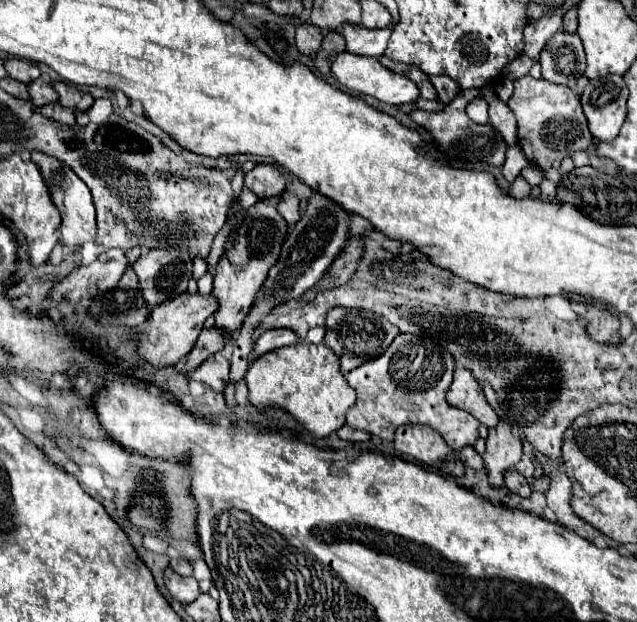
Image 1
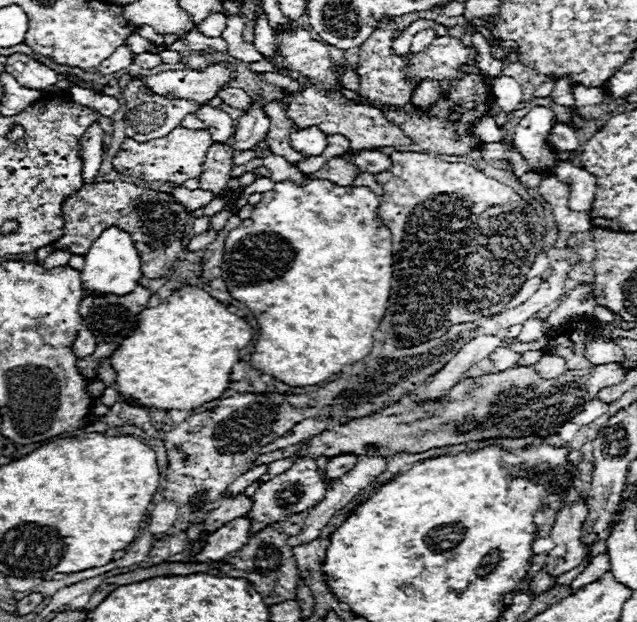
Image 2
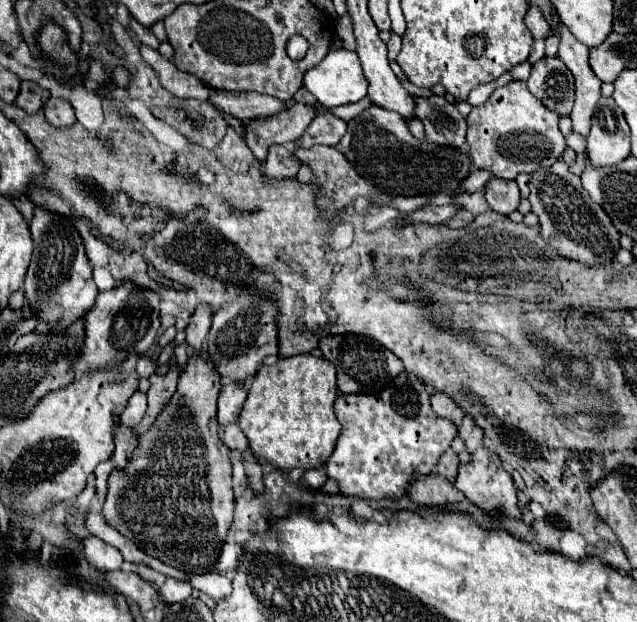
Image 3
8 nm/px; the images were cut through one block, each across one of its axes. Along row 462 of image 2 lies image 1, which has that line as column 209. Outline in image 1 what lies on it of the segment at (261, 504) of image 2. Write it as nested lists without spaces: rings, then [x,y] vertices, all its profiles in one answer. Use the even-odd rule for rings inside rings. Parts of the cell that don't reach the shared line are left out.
[[[180,294],[178,298],[170,298],[170,302],[162,302],[162,306],[156,306],[156,310],[150,314],[146,322],[146,330],[140,334],[140,356],[146,358],[152,366],[168,366],[178,364],[182,356],[186,356],[198,338],[198,334],[204,328],[204,320],[212,316],[218,310],[218,302],[212,294],[202,296],[196,294]]]

